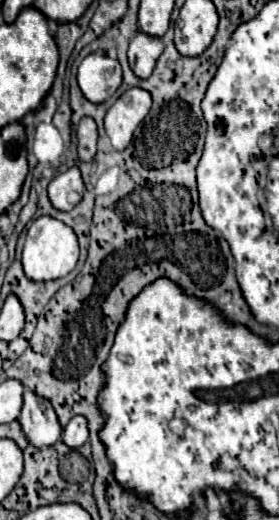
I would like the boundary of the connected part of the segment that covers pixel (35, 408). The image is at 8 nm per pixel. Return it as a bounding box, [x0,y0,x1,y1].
[19,390,61,448]

